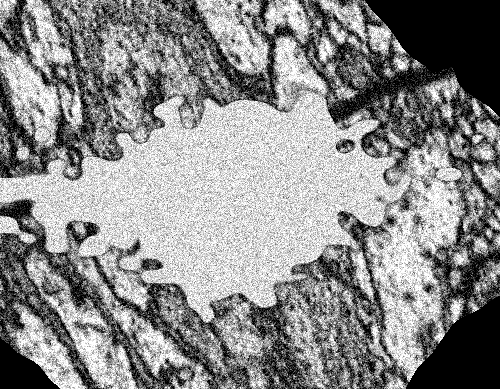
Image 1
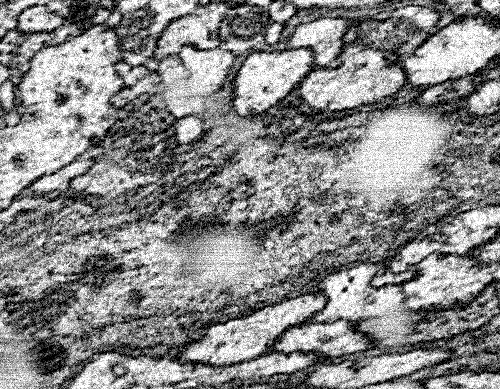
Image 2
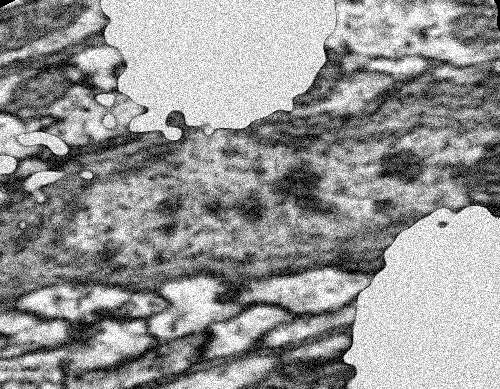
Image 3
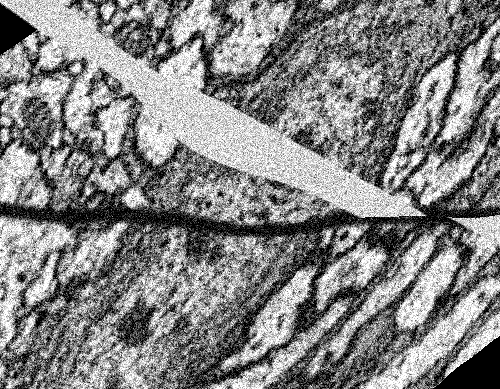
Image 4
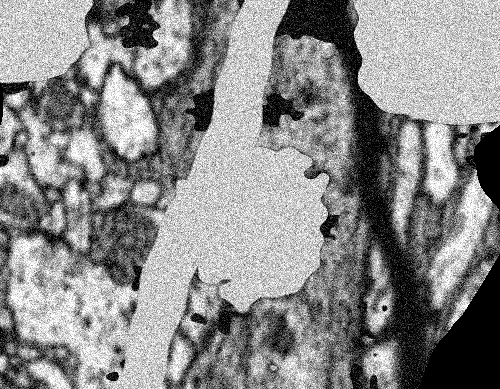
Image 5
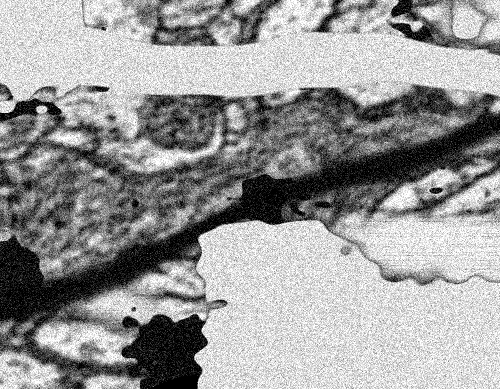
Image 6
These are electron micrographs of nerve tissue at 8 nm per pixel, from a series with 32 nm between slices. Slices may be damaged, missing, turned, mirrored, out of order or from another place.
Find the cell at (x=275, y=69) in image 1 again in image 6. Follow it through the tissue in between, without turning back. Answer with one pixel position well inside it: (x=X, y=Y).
(x=285, y=24)

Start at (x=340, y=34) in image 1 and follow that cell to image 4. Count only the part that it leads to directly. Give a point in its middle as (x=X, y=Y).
(x=157, y=13)

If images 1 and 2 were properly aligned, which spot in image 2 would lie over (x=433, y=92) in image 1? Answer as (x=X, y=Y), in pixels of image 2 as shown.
(x=132, y=3)

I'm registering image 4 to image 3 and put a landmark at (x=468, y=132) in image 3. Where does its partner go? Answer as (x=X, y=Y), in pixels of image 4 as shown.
(x=74, y=369)

